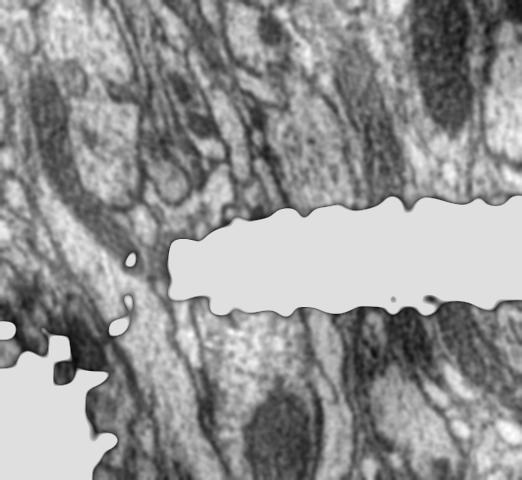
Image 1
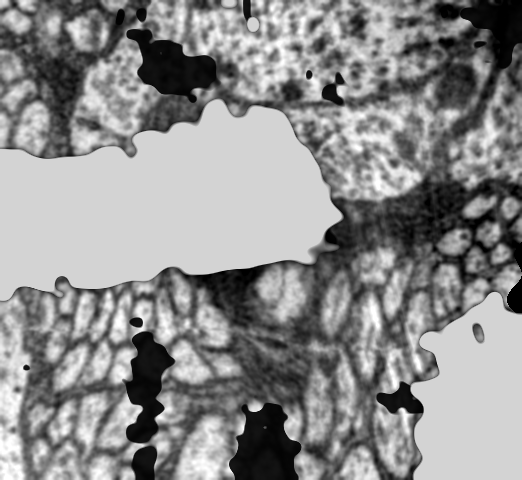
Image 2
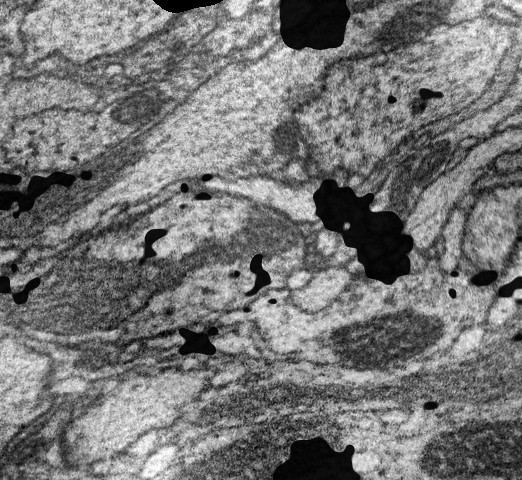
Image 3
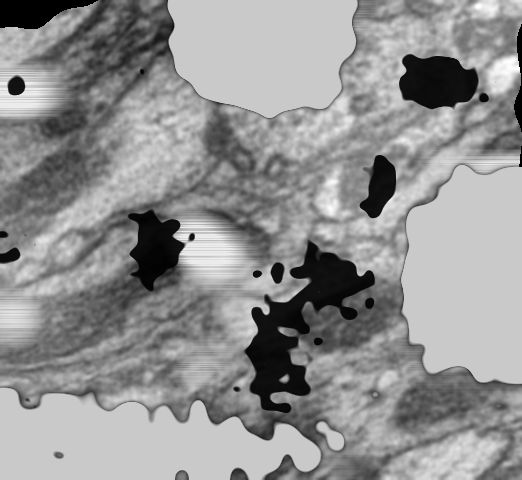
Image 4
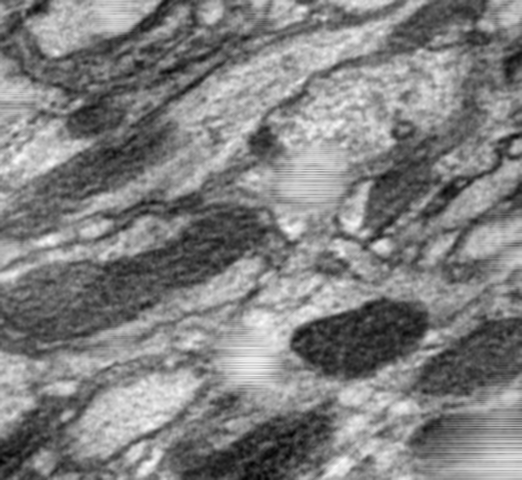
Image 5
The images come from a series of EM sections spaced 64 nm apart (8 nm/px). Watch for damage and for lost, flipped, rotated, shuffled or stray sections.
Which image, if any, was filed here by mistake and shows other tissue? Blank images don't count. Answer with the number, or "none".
2

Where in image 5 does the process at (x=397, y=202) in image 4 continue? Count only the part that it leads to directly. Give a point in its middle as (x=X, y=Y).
(x=474, y=201)

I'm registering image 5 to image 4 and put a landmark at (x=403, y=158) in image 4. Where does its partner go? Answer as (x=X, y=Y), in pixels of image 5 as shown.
(x=437, y=184)

